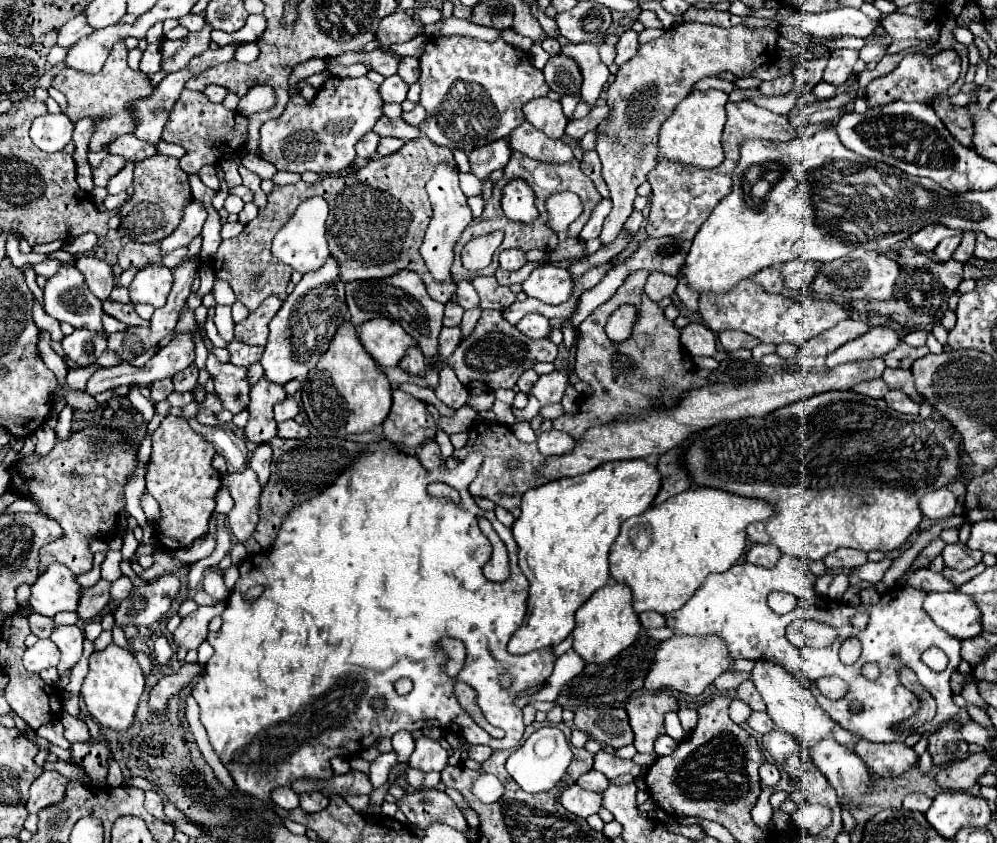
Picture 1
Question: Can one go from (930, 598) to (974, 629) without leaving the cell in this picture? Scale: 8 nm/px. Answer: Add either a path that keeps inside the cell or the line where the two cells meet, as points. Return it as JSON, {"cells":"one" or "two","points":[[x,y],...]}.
{"cells":"one","points":[[957,619],[969,631]]}

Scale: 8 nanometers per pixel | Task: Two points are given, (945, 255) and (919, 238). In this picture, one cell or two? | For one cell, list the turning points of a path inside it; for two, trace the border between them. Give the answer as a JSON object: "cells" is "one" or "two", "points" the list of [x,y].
{"cells":"two","points":[[932,255],[932,252],[935,250],[935,247],[937,247],[937,245],[943,239],[955,235],[962,236]]}

